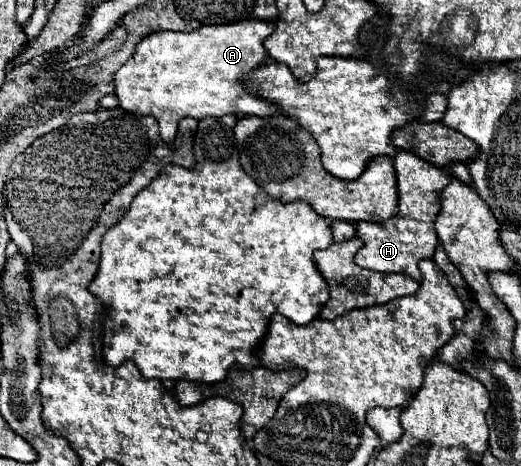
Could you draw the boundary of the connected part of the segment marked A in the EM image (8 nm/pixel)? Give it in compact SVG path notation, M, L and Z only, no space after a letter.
M242 20L226 26L200 26L194 32L154 32L140 40L132 58L114 74L116 96L120 100L120 108L134 114L150 114L160 124L160 138L168 144L174 142L178 132L178 122L186 116L202 120L206 116L274 116L278 108L244 88L244 82L254 72L254 68L262 66L268 58L264 48L264 38L274 32L274 22L264 20Z

